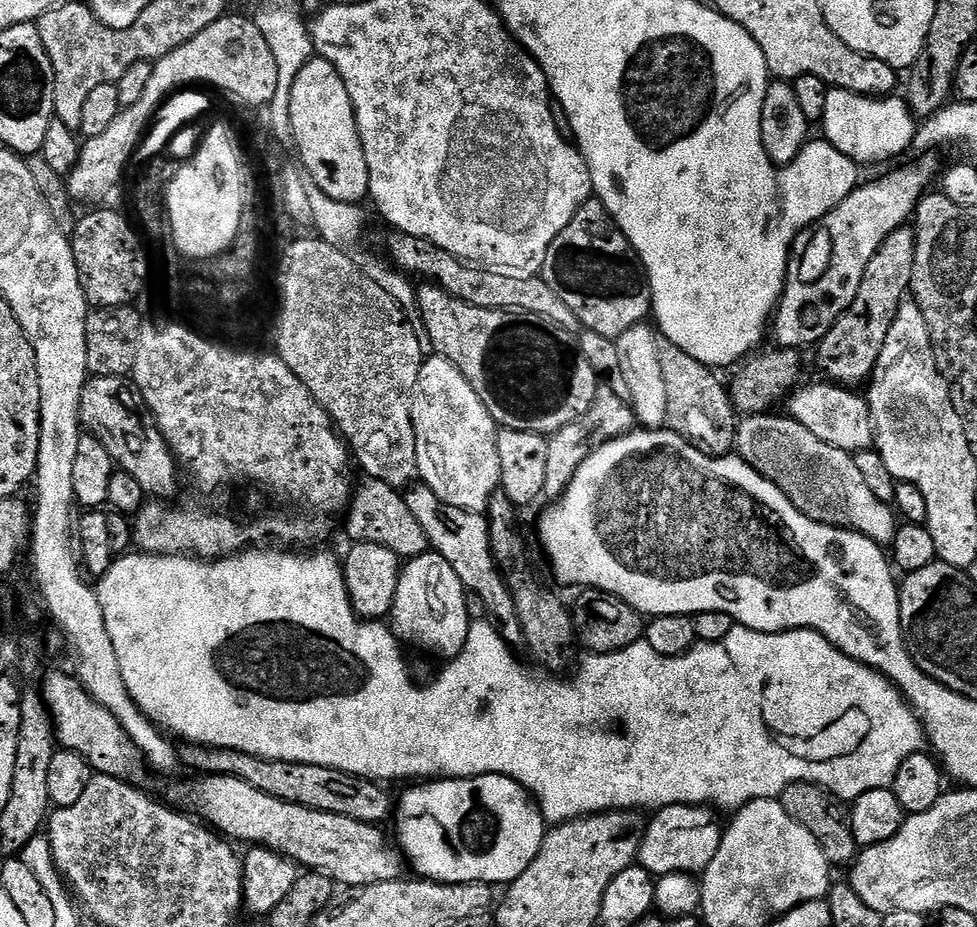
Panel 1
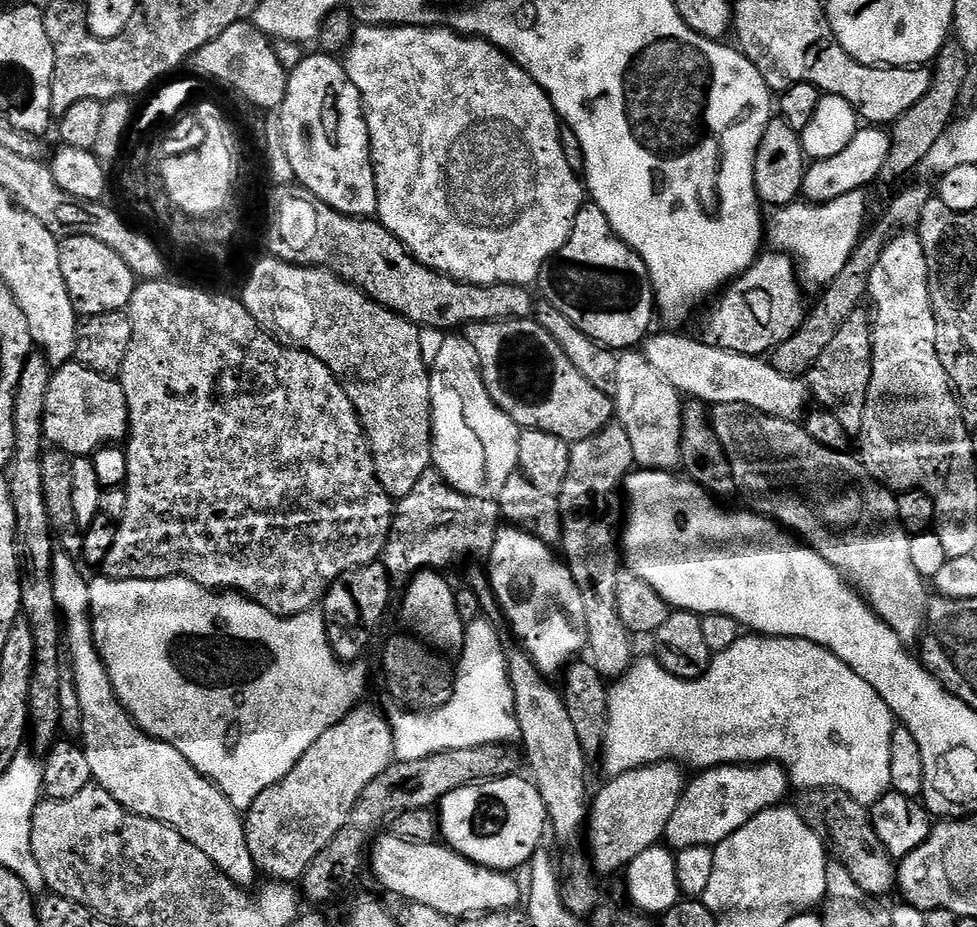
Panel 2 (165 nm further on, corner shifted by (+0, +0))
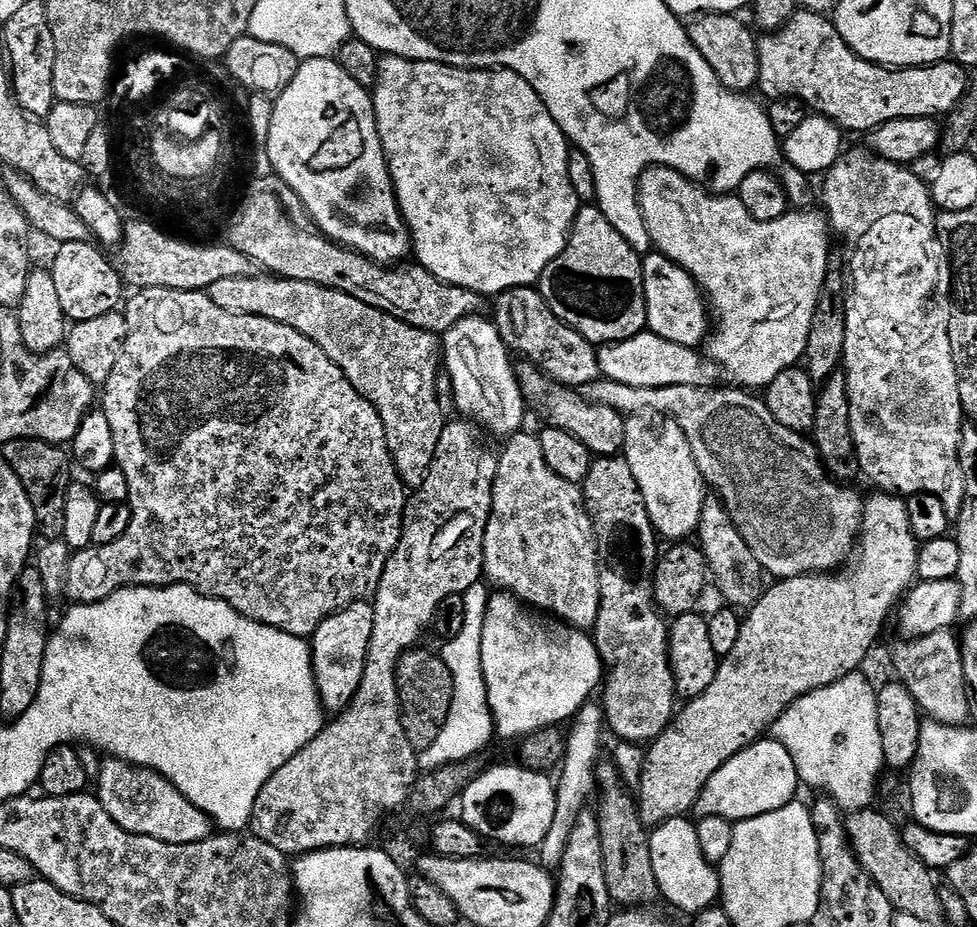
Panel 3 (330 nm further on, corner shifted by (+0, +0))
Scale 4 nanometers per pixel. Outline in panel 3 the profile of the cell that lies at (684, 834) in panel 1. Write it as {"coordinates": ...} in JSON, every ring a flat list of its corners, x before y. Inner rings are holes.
{"coordinates":[[761,738,746,750,734,754,734,758,730,758,730,762,726,762,710,782,706,782,694,812,697,817,713,816,733,822,758,818,770,814,770,810,793,803,797,799,796,788,800,787,800,775,786,746,774,738]]}

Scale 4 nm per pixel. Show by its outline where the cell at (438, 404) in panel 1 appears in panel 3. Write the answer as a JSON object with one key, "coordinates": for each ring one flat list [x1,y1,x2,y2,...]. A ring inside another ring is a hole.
{"coordinates":[[483,315,468,316,443,333,442,364,453,380,457,413,467,414,483,431,485,428,507,438,525,427,526,401,516,380,514,360,508,347,502,342,495,323,484,319]]}

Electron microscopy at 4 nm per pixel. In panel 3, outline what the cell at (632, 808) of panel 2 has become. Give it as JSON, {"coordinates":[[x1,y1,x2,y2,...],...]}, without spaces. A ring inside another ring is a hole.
{"coordinates":[[879,490,873,491,873,493,872,497,867,497,864,500,864,521,860,524,858,543,847,563,835,574,795,576,789,580,777,579,773,583,776,584,773,588,772,585,765,587,762,599,754,607,749,609,745,618,741,621,737,645,734,646,734,649,730,650,730,654,721,659,719,669,709,689,704,690,703,694,698,698,689,701,683,707,685,709,683,710,682,708,673,717,667,729,656,740,651,741,647,745,646,751,648,751,648,757,645,758,644,769,640,772,640,792,638,791,640,817,645,826,655,826,667,820,678,818,679,816,687,817,695,809,698,798,706,786,706,782,710,782,710,778,714,778,714,774,718,770,722,770,722,766,726,766,726,762,730,762,730,758,734,758,734,754,746,750,749,745,755,744,761,739,771,729,772,725,775,724,780,715,795,700,802,698,806,694,810,694,814,690,830,686,834,682,846,678,852,672,861,671,862,665,860,663,871,654,872,647,875,646,876,639,879,638,880,631,883,630,884,623,888,620,888,615,891,612,893,615,894,609,903,601,906,593,911,589,914,581,917,579,916,567,918,566,918,554,916,553,918,541,914,538,914,534,910,530,910,514,908,513,907,503,896,494,889,494]]}

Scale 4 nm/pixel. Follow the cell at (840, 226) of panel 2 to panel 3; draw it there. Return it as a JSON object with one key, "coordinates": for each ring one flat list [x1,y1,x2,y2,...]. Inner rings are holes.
{"coordinates":[[654,164,640,175,640,180,636,183,636,201,640,207,646,230,652,239,652,248,662,253,662,255,670,257,678,266,682,266,700,285,700,291,706,297,710,316,714,321,714,331,706,341,706,356,717,368,722,370,725,377,728,375,732,379,729,381,733,385,744,390,764,390,774,382,774,378,778,374,782,374,788,368,797,367,803,361,806,338,810,338,810,322,814,322,814,310,818,306,818,298,820,292,824,289,824,279,830,267,830,255,828,256,830,229,827,219,819,211,816,213,800,212,804,210,789,210,782,218,774,218,774,222,758,222,750,214,750,210,746,210,746,206,742,206,739,195,713,194,707,188,695,184,693,180,688,179,678,170,668,168,664,164]]}

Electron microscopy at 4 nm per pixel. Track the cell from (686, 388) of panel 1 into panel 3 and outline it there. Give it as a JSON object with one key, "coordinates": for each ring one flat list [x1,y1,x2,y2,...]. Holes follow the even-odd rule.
{"coordinates":[[715,494,705,495,698,529,698,543,708,563,711,583,724,599,721,601,737,610,749,610,754,607,764,596,766,573,758,558,754,558,750,546,746,546,746,538,738,534,738,528,734,526,726,506]]}

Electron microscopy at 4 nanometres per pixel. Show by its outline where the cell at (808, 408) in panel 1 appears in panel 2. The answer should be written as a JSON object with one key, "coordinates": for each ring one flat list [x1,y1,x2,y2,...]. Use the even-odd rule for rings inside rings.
{"coordinates":[[658,332,645,339,642,351,654,370,683,395,710,406,746,405,768,416,796,422,805,415,804,407,810,404,810,393,803,379,778,374,778,370,761,357,722,350,697,337]]}

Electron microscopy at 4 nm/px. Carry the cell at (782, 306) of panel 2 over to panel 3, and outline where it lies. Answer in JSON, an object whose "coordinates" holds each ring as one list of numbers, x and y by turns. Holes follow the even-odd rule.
{"coordinates":[[655,250,649,251,640,265,646,294,647,331,678,346,699,349,710,335,710,309,696,279,670,257]]}

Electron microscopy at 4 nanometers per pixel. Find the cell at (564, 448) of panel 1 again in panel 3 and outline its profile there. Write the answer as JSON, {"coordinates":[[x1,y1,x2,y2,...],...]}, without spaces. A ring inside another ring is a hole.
{"coordinates":[[623,455,593,459,590,474,586,474,582,491,602,561,600,609,596,626,591,629,590,635,596,641,600,661,606,669,602,681,602,693,604,692,602,707,606,728,611,735,613,732,620,740,629,740,632,744,644,746,656,740,667,729,678,708,678,697,668,657,670,624,664,613,656,606,652,585,658,559,658,551,656,552,658,533,646,514,646,506,642,502,642,490,638,490,638,481,630,470,630,462,626,462]]}

